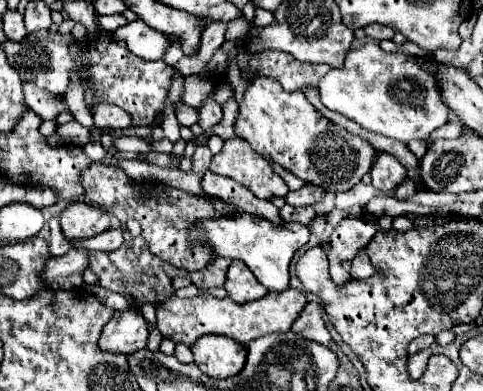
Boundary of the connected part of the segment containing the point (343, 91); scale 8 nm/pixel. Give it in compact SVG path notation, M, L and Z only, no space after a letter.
M376 42L352 48L342 68L332 68L320 82L320 100L348 120L370 132L378 132L400 142L428 140L428 134L448 122L448 106L440 102L436 78L424 74L418 58L406 54L386 54Z

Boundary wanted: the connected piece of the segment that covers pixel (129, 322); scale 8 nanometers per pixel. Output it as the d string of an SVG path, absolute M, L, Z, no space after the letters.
M128 308L124 312L116 310L102 330L100 348L130 354L132 350L144 348L146 340L148 340L148 326L142 314L134 308Z

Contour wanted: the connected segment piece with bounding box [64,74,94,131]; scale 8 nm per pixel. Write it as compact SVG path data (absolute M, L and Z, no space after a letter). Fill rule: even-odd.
M73 74L70 78L72 83L66 93L65 100L69 106L70 111L74 115L74 119L80 124L92 131L94 128L94 119L91 111L87 108L84 102L84 90L82 88L79 76Z

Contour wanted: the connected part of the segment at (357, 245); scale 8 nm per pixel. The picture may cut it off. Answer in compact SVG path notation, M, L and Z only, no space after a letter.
M366 212L352 218L344 218L340 222L340 226L330 236L330 252L328 252L329 273L336 284L344 284L351 278L342 268L342 264L350 262L360 250L364 250L376 232L388 228L392 228L390 216L374 220Z

